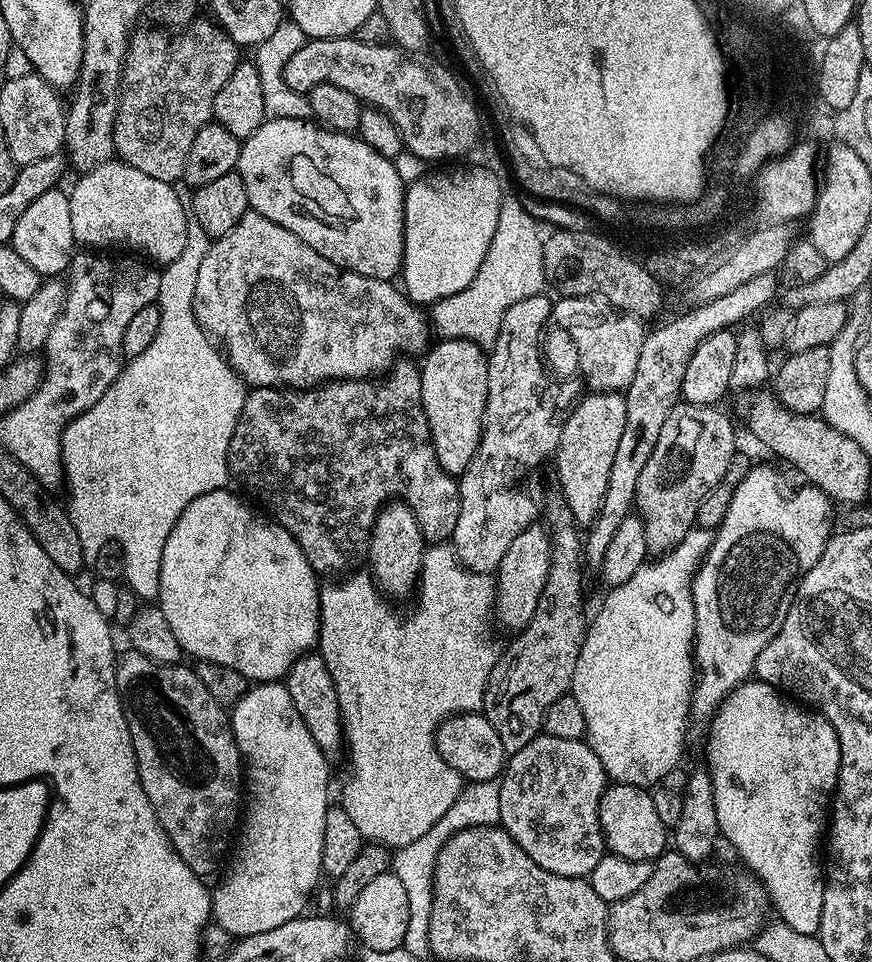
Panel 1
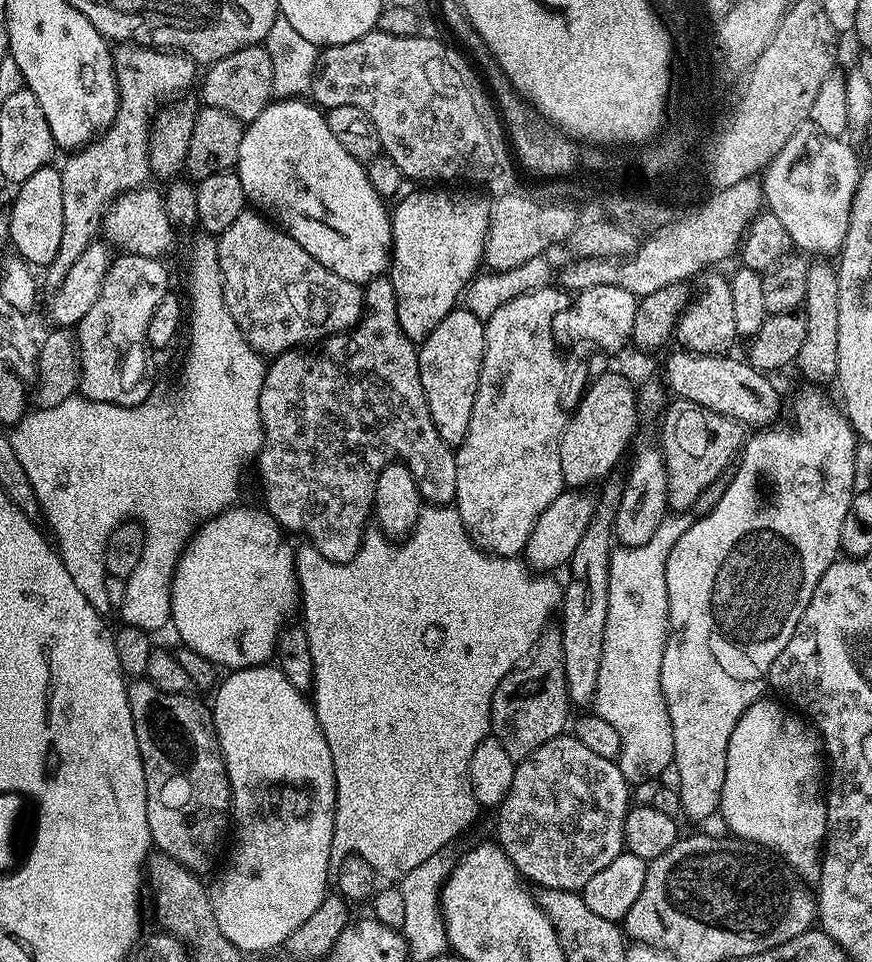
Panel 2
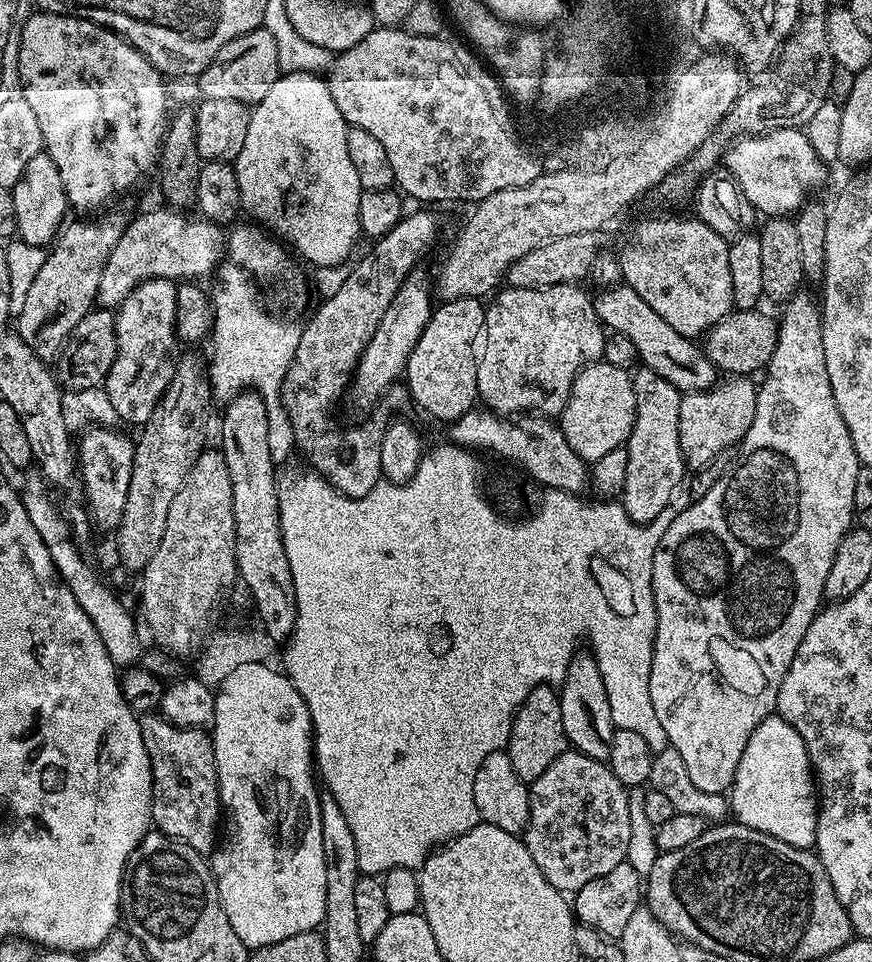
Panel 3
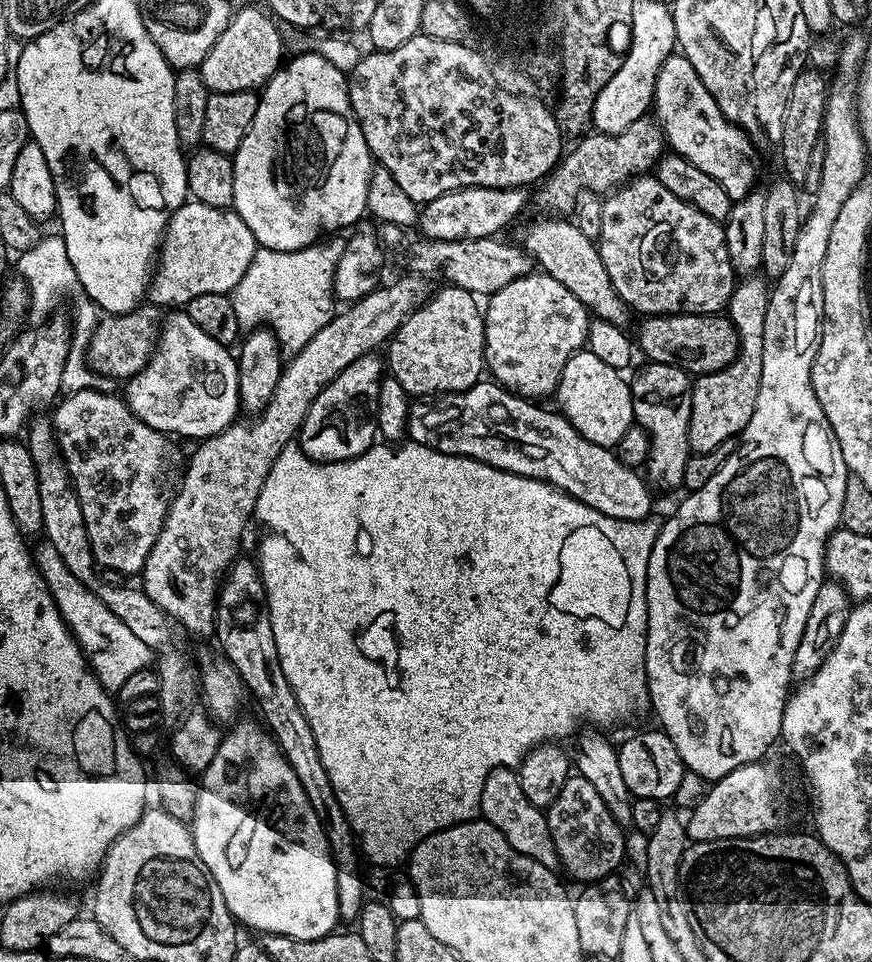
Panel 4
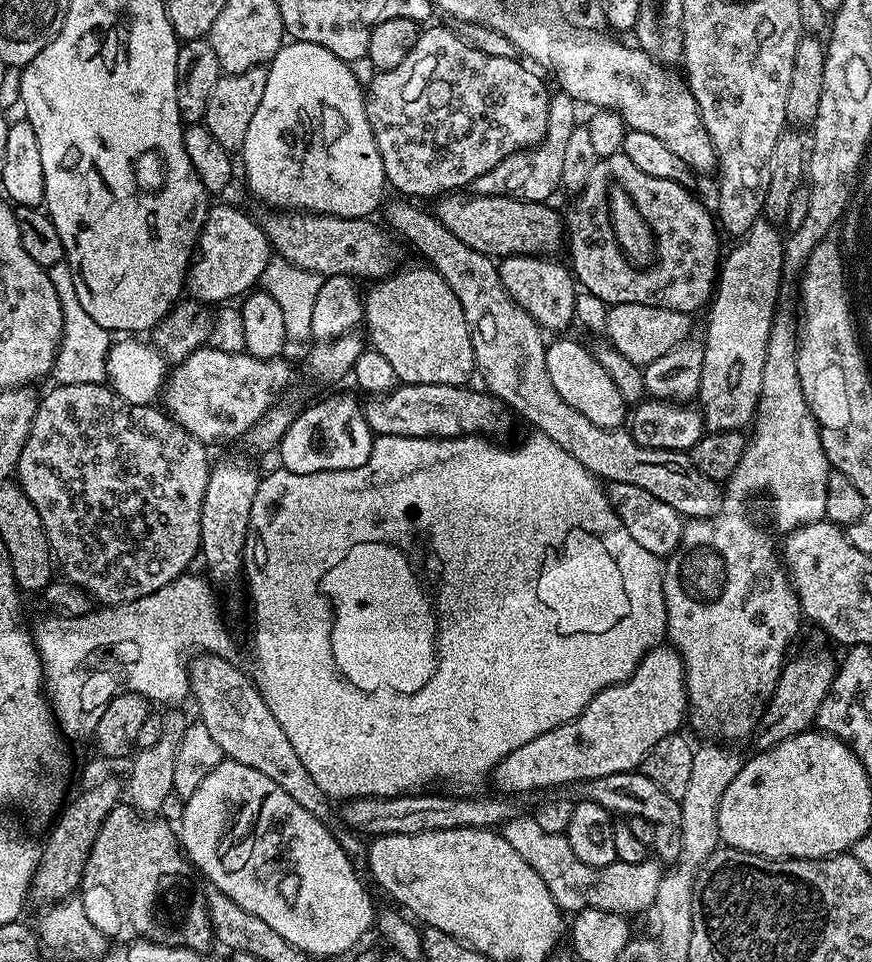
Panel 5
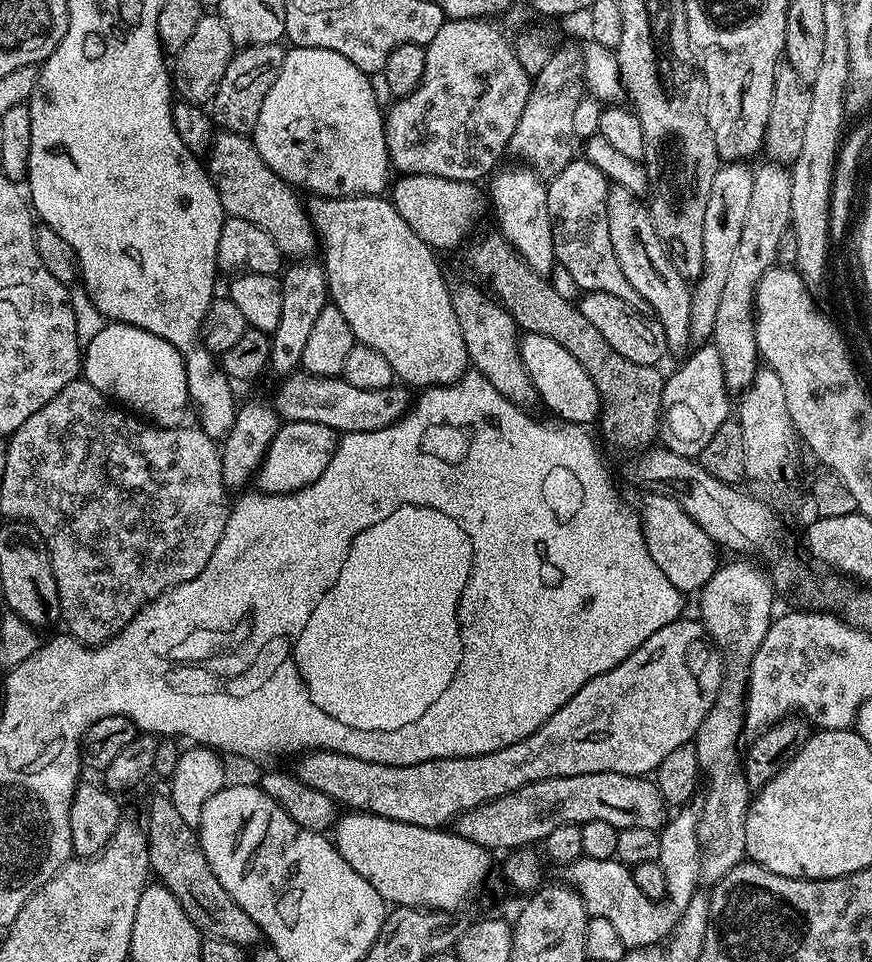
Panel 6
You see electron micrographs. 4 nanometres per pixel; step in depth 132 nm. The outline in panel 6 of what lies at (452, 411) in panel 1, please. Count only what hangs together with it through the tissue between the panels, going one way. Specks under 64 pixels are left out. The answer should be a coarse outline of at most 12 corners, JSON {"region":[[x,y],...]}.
{"region":[[383,195],[309,203],[331,303],[401,385],[470,365],[450,284]]}

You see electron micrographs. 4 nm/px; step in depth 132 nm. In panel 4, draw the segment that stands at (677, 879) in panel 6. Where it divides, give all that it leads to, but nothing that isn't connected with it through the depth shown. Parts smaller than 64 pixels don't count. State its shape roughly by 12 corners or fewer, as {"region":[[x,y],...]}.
{"region":[[495,768],[480,816],[502,838],[555,869],[546,815],[526,798],[513,769]]}

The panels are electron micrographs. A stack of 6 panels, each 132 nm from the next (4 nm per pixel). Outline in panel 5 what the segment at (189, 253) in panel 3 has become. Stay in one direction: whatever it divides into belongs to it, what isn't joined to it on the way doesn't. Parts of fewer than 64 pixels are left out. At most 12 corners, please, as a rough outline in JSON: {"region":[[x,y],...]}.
{"region":[[209,207],[188,270],[191,299],[253,291],[273,259],[255,219]]}

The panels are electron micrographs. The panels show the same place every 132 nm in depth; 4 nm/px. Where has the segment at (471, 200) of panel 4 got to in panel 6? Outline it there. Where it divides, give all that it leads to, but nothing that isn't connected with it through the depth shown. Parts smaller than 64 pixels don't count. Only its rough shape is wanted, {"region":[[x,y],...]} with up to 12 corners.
{"region":[[553,47],[532,80],[511,155],[541,180],[574,159],[584,54]]}

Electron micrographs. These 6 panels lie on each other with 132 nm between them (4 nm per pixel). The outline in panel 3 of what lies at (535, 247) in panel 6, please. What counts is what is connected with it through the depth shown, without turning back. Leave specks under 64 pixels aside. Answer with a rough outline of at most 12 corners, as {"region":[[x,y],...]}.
{"region":[[579,283],[505,287],[484,309],[476,391],[559,417],[604,354]]}

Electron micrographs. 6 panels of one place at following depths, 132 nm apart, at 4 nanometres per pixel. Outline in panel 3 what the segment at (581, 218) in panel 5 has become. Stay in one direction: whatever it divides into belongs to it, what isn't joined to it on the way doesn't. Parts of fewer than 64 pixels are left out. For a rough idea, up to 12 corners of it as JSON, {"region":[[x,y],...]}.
{"region":[[652,216],[619,253],[623,283],[678,334],[734,308],[729,241]]}

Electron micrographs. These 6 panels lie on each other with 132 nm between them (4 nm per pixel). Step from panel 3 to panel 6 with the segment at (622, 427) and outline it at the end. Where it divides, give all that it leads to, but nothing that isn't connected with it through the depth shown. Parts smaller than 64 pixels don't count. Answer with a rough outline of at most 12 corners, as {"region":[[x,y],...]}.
{"region":[[542,334],[520,336],[539,403],[595,425],[601,402],[582,362]]}

